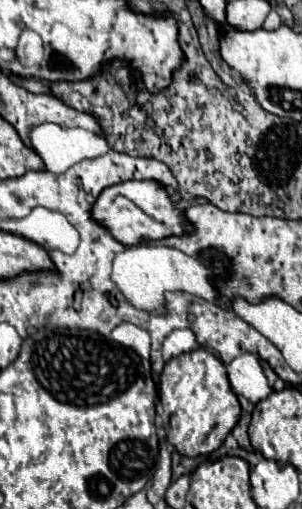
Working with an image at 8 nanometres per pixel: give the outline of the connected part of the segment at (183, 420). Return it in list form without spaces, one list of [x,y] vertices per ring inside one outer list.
[[[204,347],[172,357],[164,365],[160,375],[160,403],[166,439],[176,447],[178,453],[186,457],[216,451],[240,419],[240,403],[230,389],[226,365]]]

